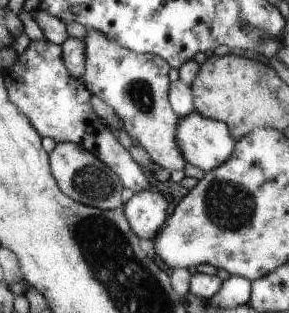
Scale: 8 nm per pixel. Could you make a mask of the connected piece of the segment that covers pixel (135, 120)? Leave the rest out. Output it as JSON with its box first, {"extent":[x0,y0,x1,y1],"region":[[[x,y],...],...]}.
{"extent":[81,29,187,171],"region":[[[88,29],[86,36],[83,39],[85,44],[85,67],[82,73],[81,81],[86,88],[90,89],[92,95],[100,97],[104,103],[108,103],[110,108],[122,120],[122,124],[126,133],[133,141],[138,141],[139,146],[145,148],[152,157],[155,167],[170,169],[170,171],[182,171],[186,167],[187,162],[182,155],[182,151],[176,143],[176,127],[180,123],[178,115],[169,103],[169,82],[170,67],[168,63],[151,54],[140,54],[126,49],[124,45],[118,45],[116,41],[110,41],[108,35],[104,35],[102,31],[96,29]]]}

